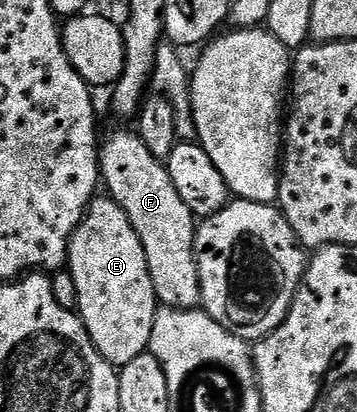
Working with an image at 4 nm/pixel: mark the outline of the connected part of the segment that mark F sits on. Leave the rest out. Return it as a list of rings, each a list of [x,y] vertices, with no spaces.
[[[118,129],[110,138],[103,140],[100,145],[100,177],[108,188],[109,196],[128,215],[140,243],[144,247],[144,255],[148,259],[148,271],[152,275],[152,287],[159,302],[167,309],[197,309],[202,299],[198,260],[194,254],[194,235],[196,218],[194,213],[180,199],[176,186],[168,175],[165,164],[139,139],[137,132]]]

